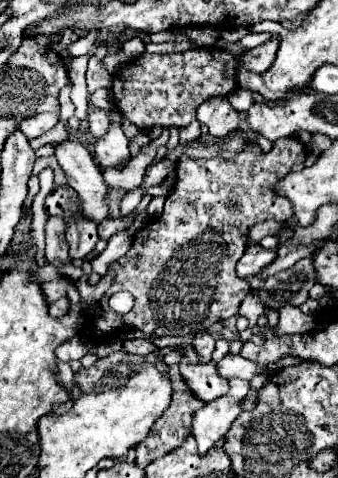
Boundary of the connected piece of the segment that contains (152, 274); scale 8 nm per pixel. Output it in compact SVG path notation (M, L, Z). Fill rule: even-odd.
M296 138L276 140L268 154L264 154L258 144L246 146L246 150L230 162L226 162L226 158L202 162L182 158L176 168L178 180L166 196L164 212L154 220L150 218L134 236L130 250L108 266L116 276L98 300L102 312L92 324L88 316L84 328L90 328L98 336L114 334L128 326L134 326L146 338L186 336L202 334L212 324L236 316L240 302L250 292L248 282L236 274L236 262L248 246L246 232L256 222L288 222L292 218L290 202L274 194L274 182L284 178L292 166L304 162L304 158L306 150ZM228 200L234 200L238 208L228 208ZM120 290L134 296L134 308L124 316L108 306L108 298Z

